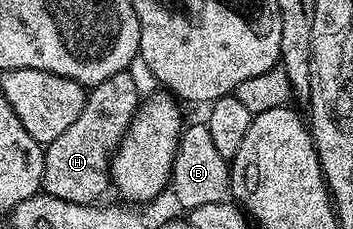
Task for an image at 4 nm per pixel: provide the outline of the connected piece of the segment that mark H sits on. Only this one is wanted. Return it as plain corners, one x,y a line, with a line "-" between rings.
125,70
94,84
77,120
57,140
46,144
42,169
42,190
46,194
75,204
94,204
110,188
110,159
141,102
139,87
131,74

